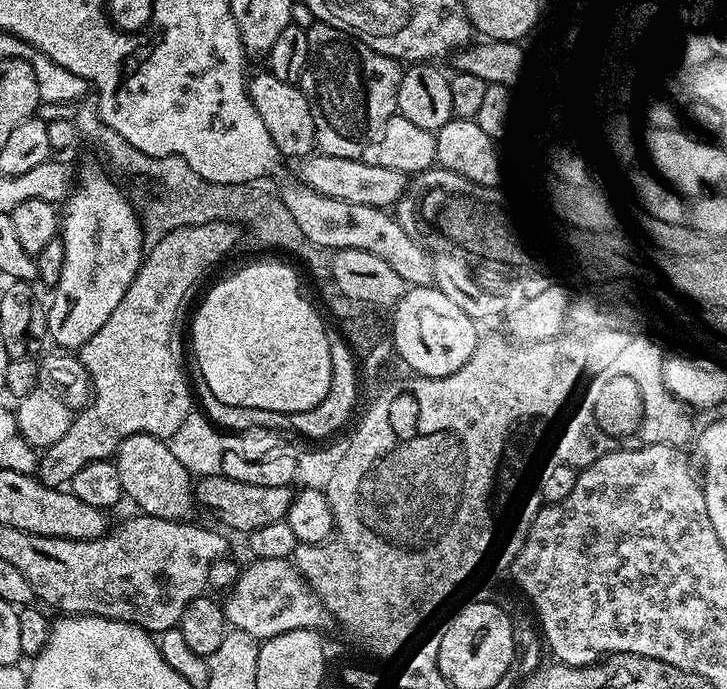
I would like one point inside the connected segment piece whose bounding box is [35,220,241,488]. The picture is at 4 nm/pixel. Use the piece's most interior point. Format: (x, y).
(138, 386)

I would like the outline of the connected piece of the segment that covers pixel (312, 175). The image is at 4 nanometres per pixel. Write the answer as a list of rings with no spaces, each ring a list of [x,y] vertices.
[[[309,154],[299,161],[299,183],[312,188],[318,194],[338,198],[342,202],[358,202],[362,206],[391,209],[403,196],[409,177],[398,170],[386,170],[382,166],[366,166],[358,158],[334,158],[323,154]]]

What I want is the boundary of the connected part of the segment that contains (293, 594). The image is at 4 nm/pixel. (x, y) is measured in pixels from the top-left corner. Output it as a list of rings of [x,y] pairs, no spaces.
[[[253,559],[251,563],[249,568],[241,567],[240,576],[230,585],[229,596],[222,600],[225,621],[232,628],[250,634],[257,642],[284,634],[286,630],[323,629],[326,621],[323,602],[288,560]]]

